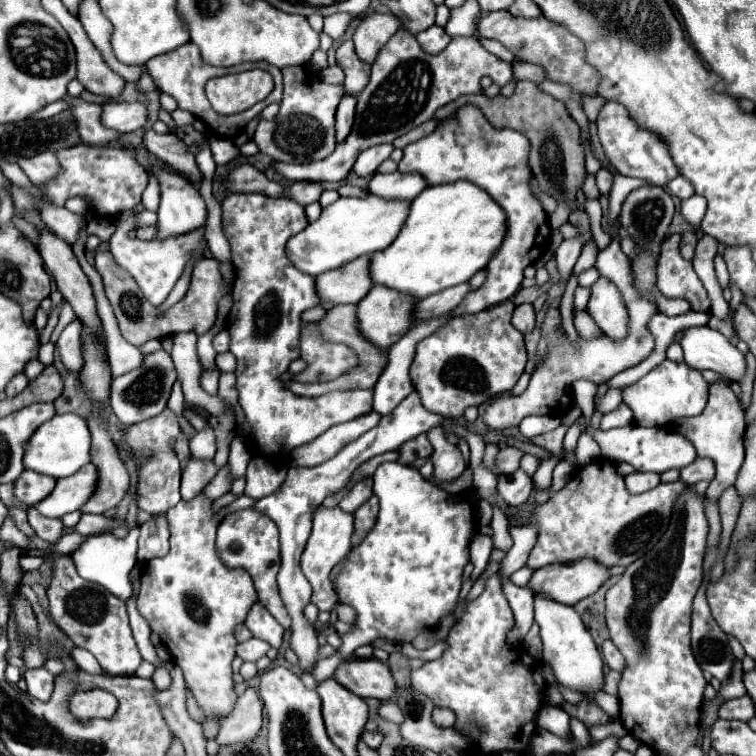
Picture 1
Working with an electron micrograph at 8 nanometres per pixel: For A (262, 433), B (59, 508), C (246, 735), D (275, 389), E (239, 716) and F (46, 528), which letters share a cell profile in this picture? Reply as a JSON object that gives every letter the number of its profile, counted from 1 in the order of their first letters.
{"A":1,"B":2,"C":3,"D":1,"E":3,"F":4}

